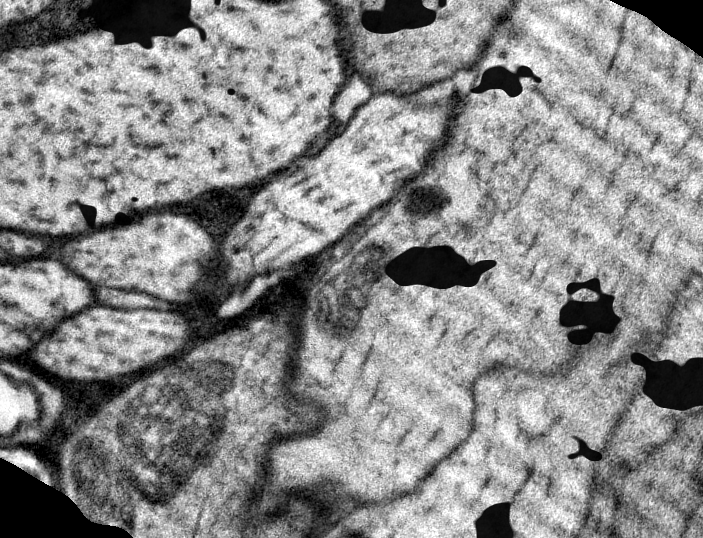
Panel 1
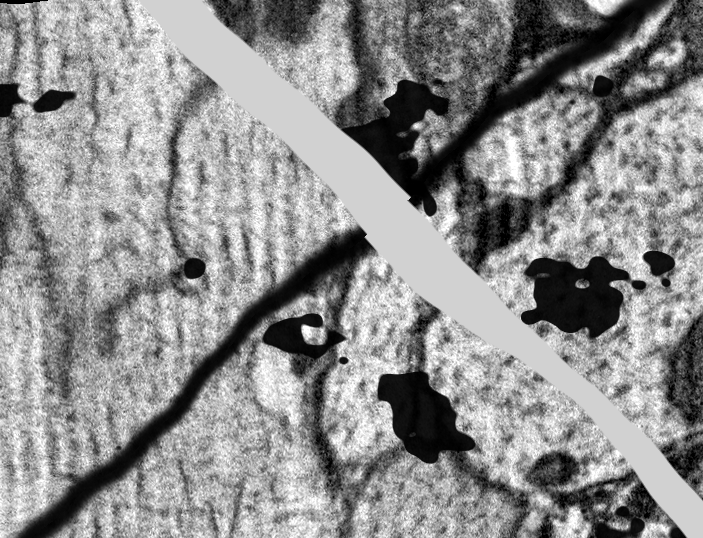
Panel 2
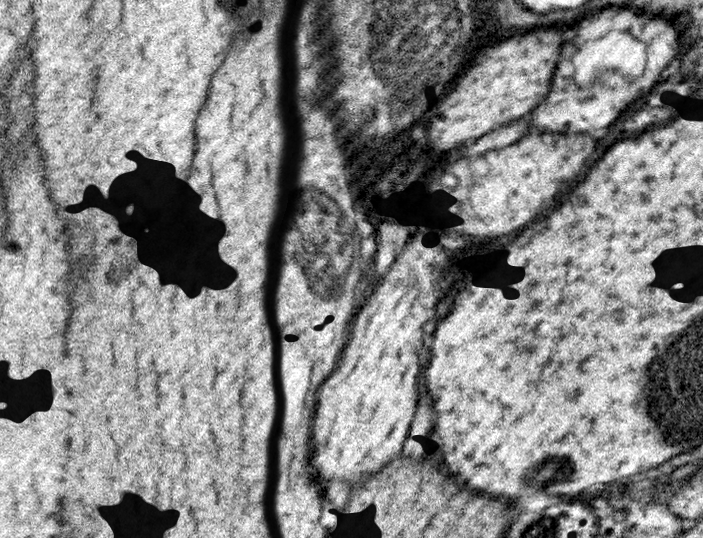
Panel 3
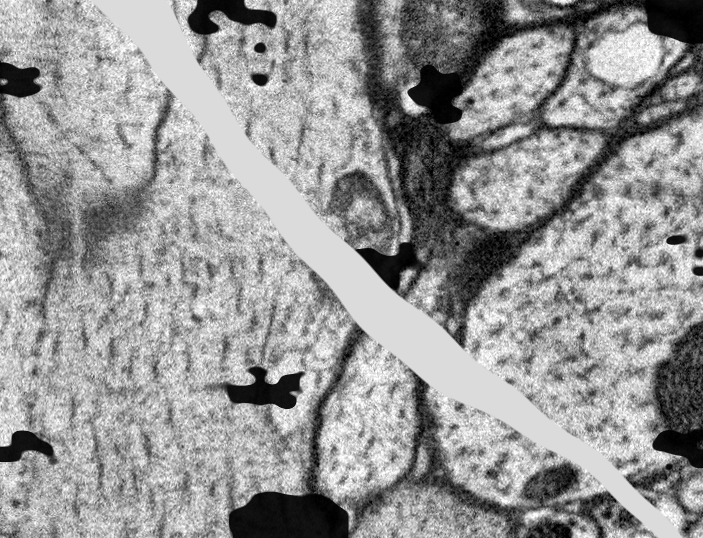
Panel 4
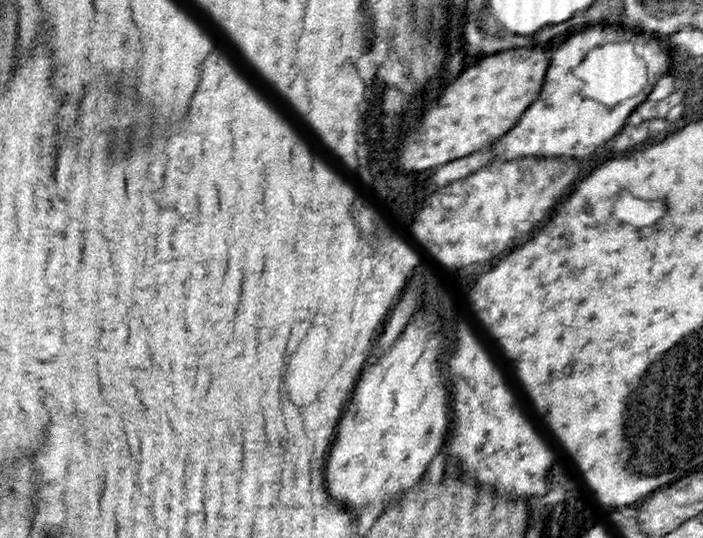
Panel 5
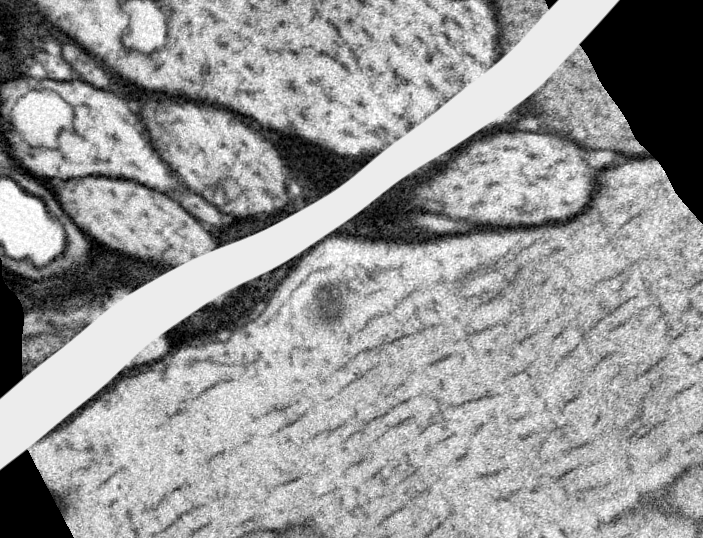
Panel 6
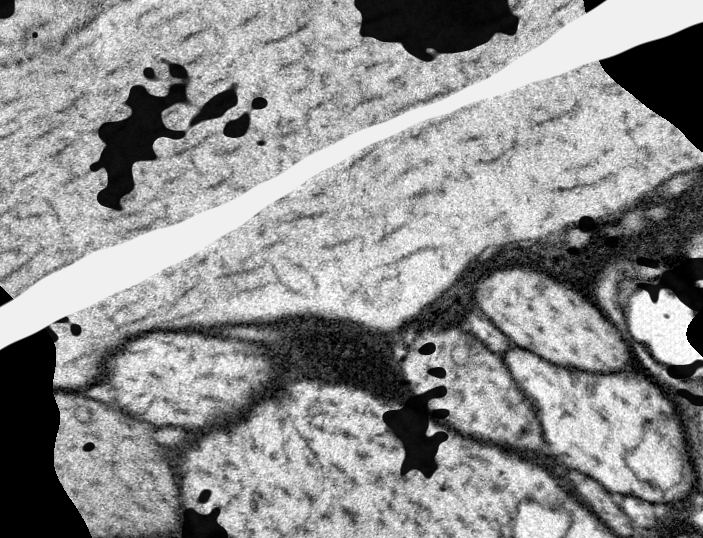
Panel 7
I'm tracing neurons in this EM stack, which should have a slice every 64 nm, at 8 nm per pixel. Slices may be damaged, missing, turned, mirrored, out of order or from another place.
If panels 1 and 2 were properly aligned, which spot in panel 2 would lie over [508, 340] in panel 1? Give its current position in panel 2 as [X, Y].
[188, 317]

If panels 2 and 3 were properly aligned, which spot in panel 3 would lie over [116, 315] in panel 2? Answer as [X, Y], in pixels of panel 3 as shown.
[127, 291]

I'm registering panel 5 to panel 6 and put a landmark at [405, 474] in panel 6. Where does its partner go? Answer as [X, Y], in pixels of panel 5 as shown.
[176, 208]

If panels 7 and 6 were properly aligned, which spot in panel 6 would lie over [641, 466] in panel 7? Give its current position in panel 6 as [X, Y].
[55, 108]

